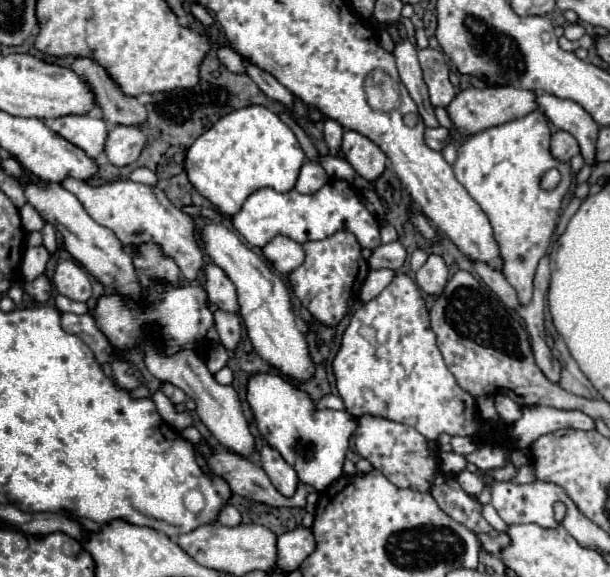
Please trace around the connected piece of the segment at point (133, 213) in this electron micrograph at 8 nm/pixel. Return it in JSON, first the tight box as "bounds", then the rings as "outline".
{"bounds":[62,178,204,282],"outline":[[[66,178],[62,182],[62,186],[66,190],[70,190],[82,202],[82,206],[92,216],[92,220],[110,228],[126,248],[138,246],[142,242],[158,242],[162,246],[164,254],[176,260],[176,264],[180,266],[180,270],[188,282],[198,276],[204,254],[194,236],[194,230],[196,230],[194,220],[192,220],[192,216],[178,210],[160,188],[136,184],[132,180],[116,180],[116,182],[108,182],[108,184],[94,188],[94,186],[88,186],[86,182],[74,180],[74,178]]]}

